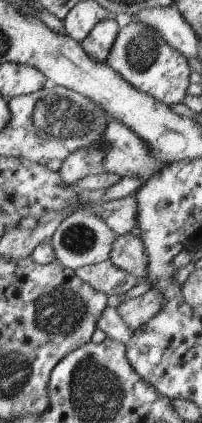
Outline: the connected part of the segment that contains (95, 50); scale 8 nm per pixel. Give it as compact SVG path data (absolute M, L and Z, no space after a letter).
M113 17L103 19L87 33L87 37L80 43L81 49L93 61L106 63L105 59L109 55L109 49L113 45L115 37L117 37L117 31L119 31L119 27Z

